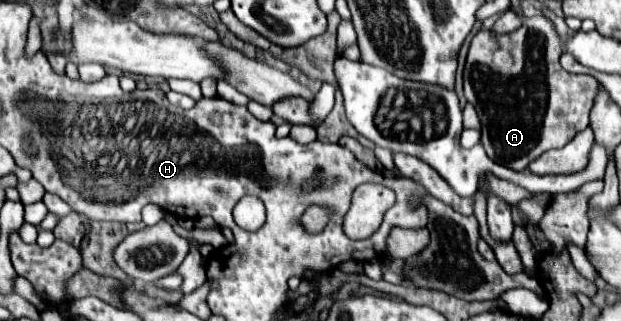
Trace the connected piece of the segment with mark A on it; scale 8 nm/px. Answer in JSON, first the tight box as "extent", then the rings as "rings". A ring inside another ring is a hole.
{"extent":[463,17,599,171],"rings":[[[529,17],[517,31],[503,37],[491,31],[479,31],[473,37],[463,71],[465,97],[479,113],[481,143],[495,163],[525,171],[541,153],[563,147],[589,125],[599,81],[591,75],[567,73],[559,65],[561,53],[561,39],[545,17]]]}

